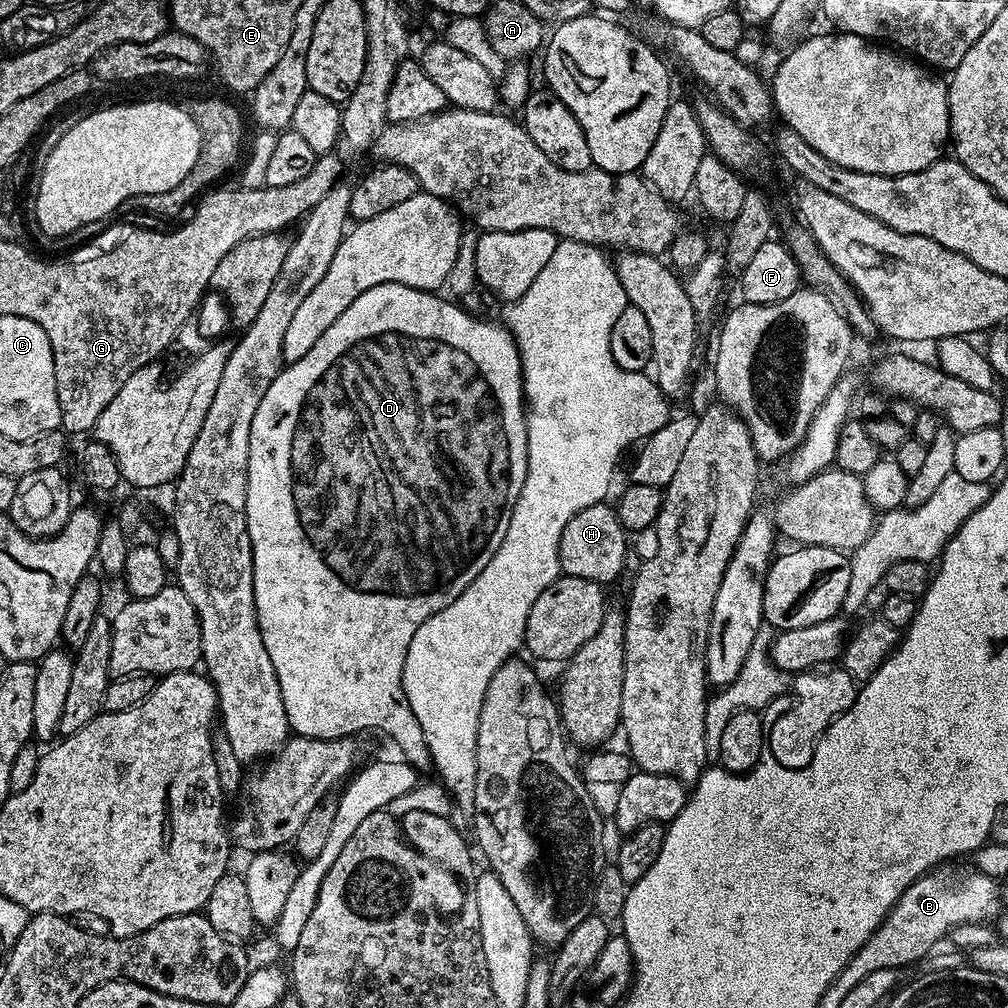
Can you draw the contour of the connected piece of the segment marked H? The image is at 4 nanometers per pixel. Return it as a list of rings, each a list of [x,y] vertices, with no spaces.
[[[601,502],[586,506],[586,510],[578,510],[578,514],[574,514],[570,522],[566,522],[566,530],[562,530],[562,538],[558,542],[561,573],[608,586],[611,580],[619,578],[620,571],[624,568],[624,559],[628,556],[627,538],[629,539],[620,522],[620,515],[611,503],[608,505],[608,502]]]

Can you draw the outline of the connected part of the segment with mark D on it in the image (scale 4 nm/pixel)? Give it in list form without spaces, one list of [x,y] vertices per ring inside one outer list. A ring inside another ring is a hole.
[[[379,284],[366,294],[358,294],[354,302],[342,313],[342,318],[310,346],[306,358],[298,358],[298,362],[287,365],[270,382],[270,390],[262,398],[258,410],[254,414],[254,422],[250,426],[250,462],[248,463],[248,489],[246,490],[246,518],[248,533],[252,539],[252,557],[254,558],[254,602],[256,617],[262,634],[262,642],[266,646],[266,654],[270,654],[270,662],[274,662],[274,674],[278,674],[278,686],[282,690],[282,702],[286,706],[289,729],[295,735],[309,736],[319,740],[337,740],[343,736],[356,736],[360,732],[368,732],[377,728],[385,732],[400,747],[399,755],[417,770],[432,768],[432,755],[426,744],[426,734],[422,734],[422,726],[418,726],[418,718],[414,718],[414,710],[410,710],[410,702],[404,693],[402,670],[406,662],[406,650],[410,650],[410,638],[418,631],[418,626],[426,622],[438,610],[450,606],[478,574],[494,558],[498,546],[502,546],[502,538],[506,538],[506,526],[510,526],[510,514],[514,510],[514,502],[518,502],[518,494],[522,490],[522,482],[526,482],[526,466],[528,465],[528,422],[526,419],[526,397],[524,394],[524,371],[520,365],[520,351],[516,349],[516,339],[507,327],[499,323],[491,324],[488,320],[479,320],[479,315],[467,312],[459,303],[451,304],[443,300],[440,294],[423,288],[411,288],[401,284]]]

